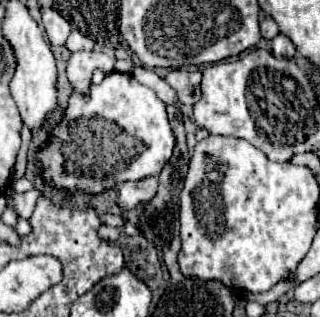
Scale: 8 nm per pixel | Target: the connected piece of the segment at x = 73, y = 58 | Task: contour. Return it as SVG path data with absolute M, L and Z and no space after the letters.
M74 52L70 54L68 62L66 62L66 76L70 80L70 84L78 90L78 92L88 92L90 80L92 80L92 72L94 68L102 68L104 74L110 74L114 70L114 56L102 54L102 52Z

